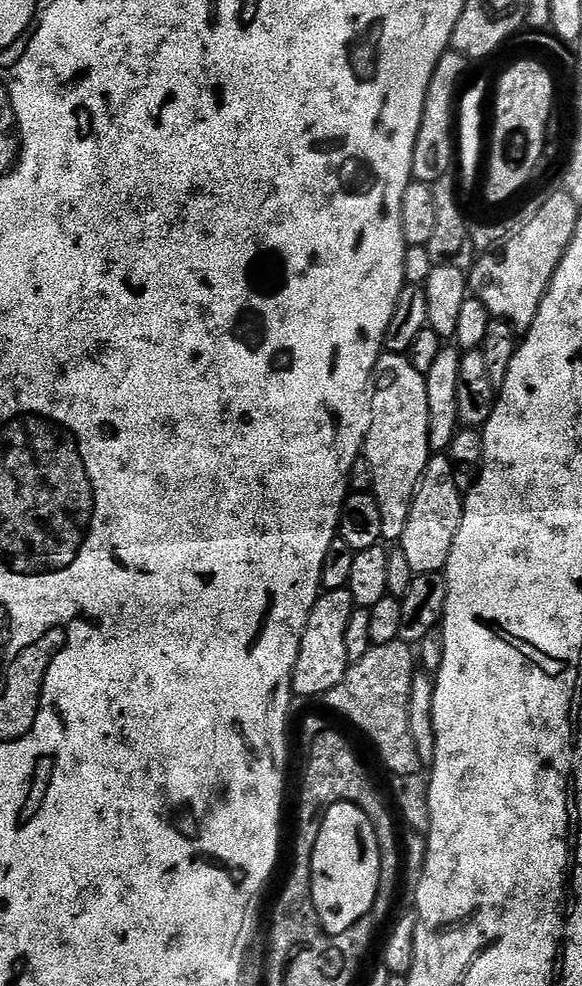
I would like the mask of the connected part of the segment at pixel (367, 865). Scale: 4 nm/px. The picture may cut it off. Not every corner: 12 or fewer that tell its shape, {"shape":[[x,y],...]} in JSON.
{"shape":[[354,804],[324,812],[315,896],[332,932],[379,894],[378,838]]}

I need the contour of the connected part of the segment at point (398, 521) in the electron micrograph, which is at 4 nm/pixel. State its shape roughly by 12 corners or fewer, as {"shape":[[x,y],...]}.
{"shape":[[381,355],[362,456],[399,541],[428,464],[425,373]]}

